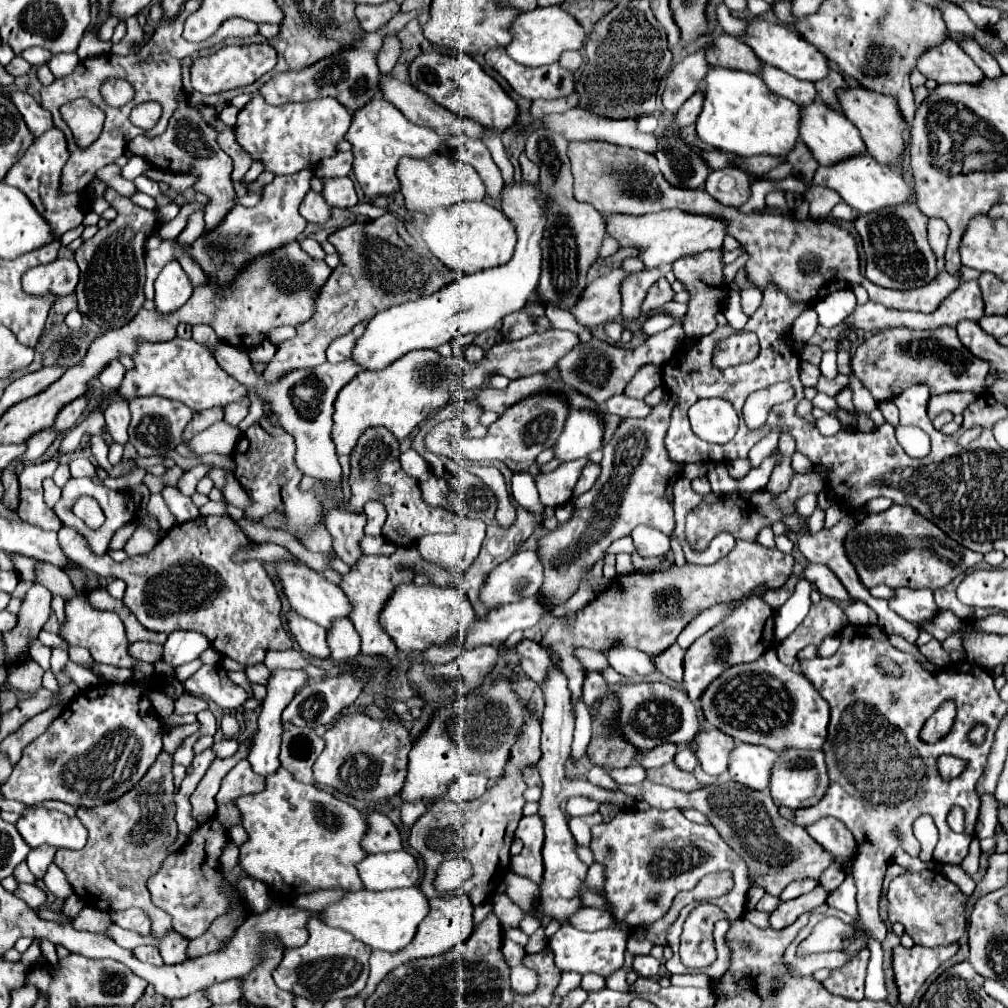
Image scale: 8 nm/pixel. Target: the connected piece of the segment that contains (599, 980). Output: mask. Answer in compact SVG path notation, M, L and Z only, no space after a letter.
M587 973L587 975L583 975L581 985L583 985L583 989L587 989L587 991L599 991L599 989L605 989L605 979L603 979L601 975Z

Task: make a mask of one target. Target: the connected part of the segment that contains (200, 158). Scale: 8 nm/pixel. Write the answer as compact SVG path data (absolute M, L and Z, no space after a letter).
M179 95L179 107L173 111L163 135L157 135L153 139L139 135L131 141L131 153L147 159L151 167L167 173L177 173L177 175L197 175L193 189L205 193L210 199L204 211L205 231L221 223L221 219L233 207L233 197L235 197L233 183L231 183L233 163L231 157L219 147L217 133L219 131L215 131L211 123L203 123L203 115L199 115L199 111L195 111L191 103L187 103L187 97Z

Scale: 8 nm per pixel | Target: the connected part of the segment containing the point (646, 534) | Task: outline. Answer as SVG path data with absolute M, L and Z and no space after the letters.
M645 525L635 527L631 539L637 555L641 557L659 557L669 549L669 537L663 535L659 529L651 529Z

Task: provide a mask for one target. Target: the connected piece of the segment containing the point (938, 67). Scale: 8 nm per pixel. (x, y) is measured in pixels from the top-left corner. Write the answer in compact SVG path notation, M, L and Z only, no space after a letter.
M943 39L943 43L923 51L917 69L937 83L979 83L983 79L983 71L961 51L957 39Z

